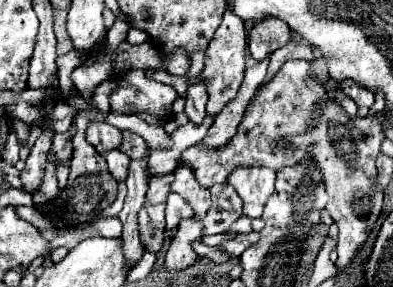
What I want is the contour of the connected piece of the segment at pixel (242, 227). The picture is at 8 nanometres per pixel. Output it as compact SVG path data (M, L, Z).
M242 215L234 224L232 224L231 229L226 231L226 233L241 234L249 233L252 231L251 219L245 215Z

